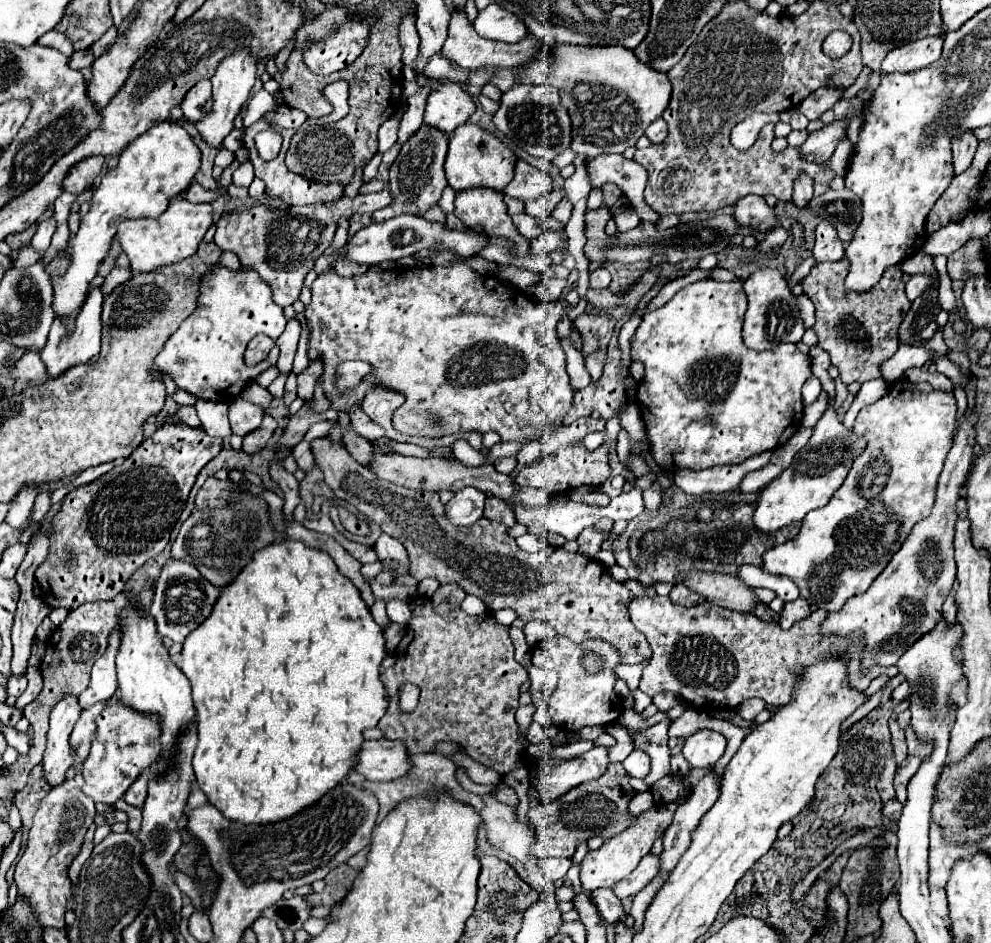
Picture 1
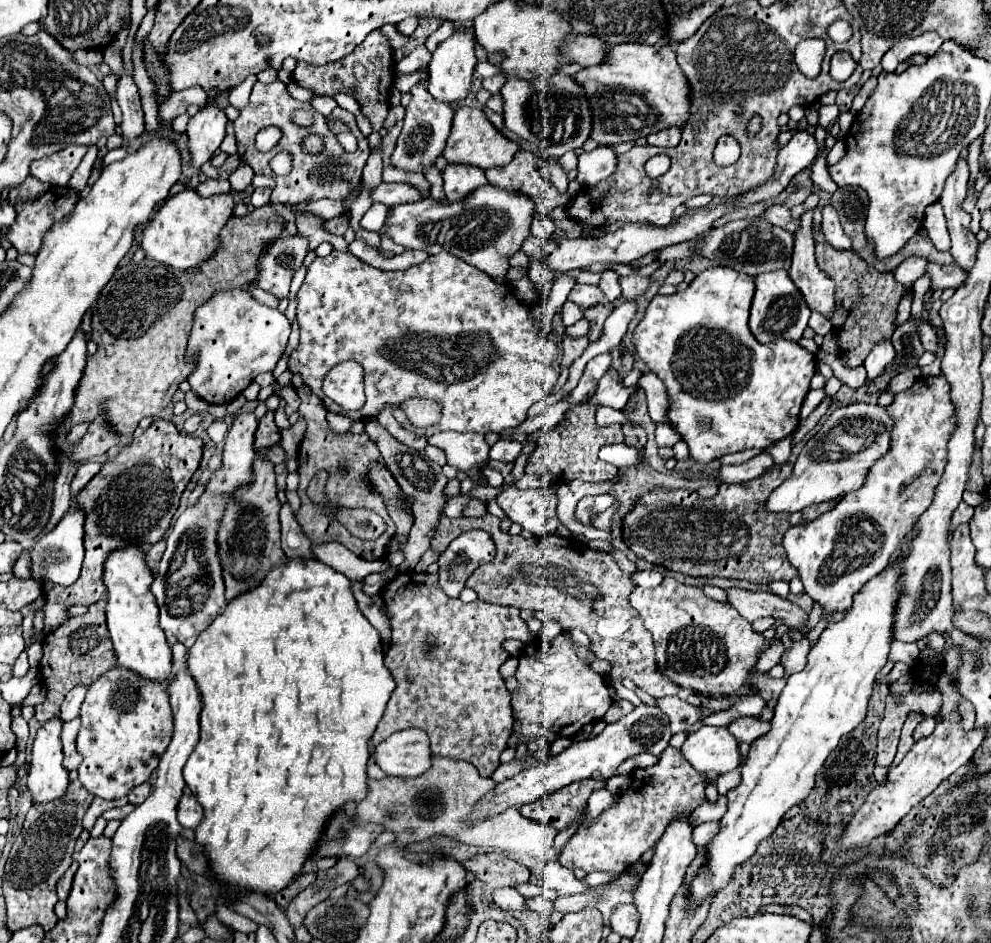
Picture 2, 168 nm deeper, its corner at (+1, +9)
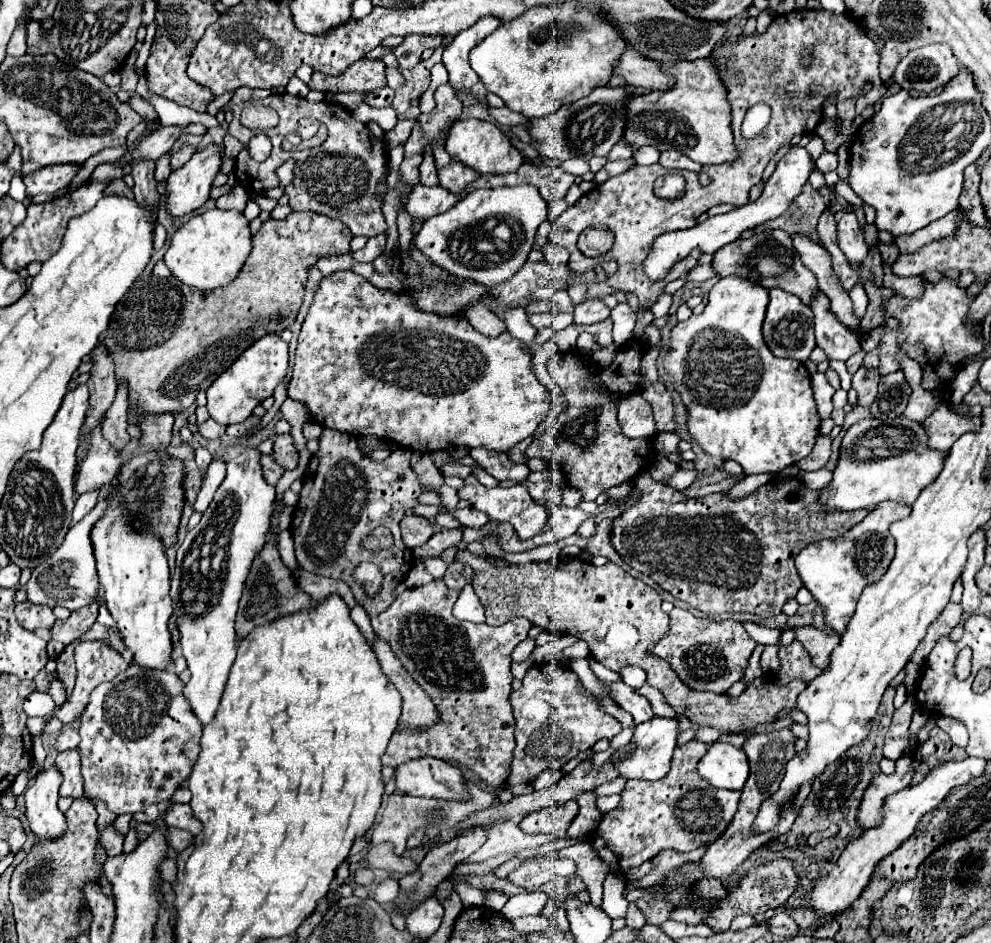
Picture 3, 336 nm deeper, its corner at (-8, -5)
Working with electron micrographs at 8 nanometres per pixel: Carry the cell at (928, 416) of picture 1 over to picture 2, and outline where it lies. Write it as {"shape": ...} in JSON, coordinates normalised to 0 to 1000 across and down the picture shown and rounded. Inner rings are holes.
{"shape":[[[928,399],[924,401],[922,409],[904,418],[902,426],[894,431],[896,441],[900,443],[902,452],[898,458],[898,477],[882,490],[882,494],[876,498],[872,513],[862,520],[852,524],[844,537],[836,543],[831,543],[827,549],[819,554],[811,554],[805,558],[797,558],[793,562],[789,579],[795,587],[797,598],[805,604],[805,611],[811,619],[811,628],[827,638],[830,652],[825,662],[816,669],[812,676],[820,686],[827,672],[835,665],[831,653],[840,649],[853,650],[854,645],[860,643],[860,632],[882,611],[886,611],[900,594],[902,585],[908,581],[908,575],[912,566],[916,566],[926,551],[926,547],[938,537],[940,524],[949,511],[949,505],[955,494],[955,469],[959,460],[963,458],[965,443],[963,443],[963,428],[959,424],[959,407],[955,405],[953,399]]]}

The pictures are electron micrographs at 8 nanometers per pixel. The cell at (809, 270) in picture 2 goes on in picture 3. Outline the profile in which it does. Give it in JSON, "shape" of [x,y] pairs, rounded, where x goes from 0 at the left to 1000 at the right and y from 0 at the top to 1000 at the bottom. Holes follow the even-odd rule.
{"shape":[[[826,310],[826,318],[822,320],[820,333],[824,367],[835,375],[837,382],[853,384],[857,378],[869,371],[867,354],[851,348],[851,344],[847,344],[843,335],[839,335],[839,329],[835,327],[835,314],[830,314],[830,310]]]}

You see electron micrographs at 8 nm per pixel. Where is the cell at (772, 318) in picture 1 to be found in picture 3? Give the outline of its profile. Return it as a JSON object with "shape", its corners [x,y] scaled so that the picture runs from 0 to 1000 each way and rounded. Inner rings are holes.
{"shape":[[[788,305],[776,308],[778,318],[774,324],[774,335],[770,341],[770,358],[776,367],[776,371],[786,380],[800,380],[806,384],[812,384],[816,375],[822,369],[822,356],[820,356],[820,331],[812,322],[806,322],[804,314],[798,314],[796,310],[790,310]]]}

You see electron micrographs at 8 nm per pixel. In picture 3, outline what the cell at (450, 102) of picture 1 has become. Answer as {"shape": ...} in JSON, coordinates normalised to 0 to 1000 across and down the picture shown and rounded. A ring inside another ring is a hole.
{"shape":[[[489,17],[483,19],[475,30],[463,34],[463,38],[459,38],[459,42],[449,51],[447,55],[447,68],[453,76],[453,87],[459,95],[465,93],[473,93],[479,87],[483,87],[483,81],[479,81],[479,74],[473,70],[473,55],[479,47],[483,47],[483,42],[487,42],[487,38],[495,36],[502,28],[506,28],[506,21],[499,17]]]}

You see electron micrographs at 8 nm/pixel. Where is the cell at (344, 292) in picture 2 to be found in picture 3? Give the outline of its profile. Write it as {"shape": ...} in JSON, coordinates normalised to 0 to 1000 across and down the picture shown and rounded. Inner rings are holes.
{"shape":[[[352,286],[346,288],[338,288],[334,293],[328,293],[326,299],[322,301],[322,308],[318,312],[318,318],[312,324],[312,333],[306,341],[304,354],[302,354],[302,363],[300,363],[300,371],[298,371],[298,386],[296,386],[296,399],[292,405],[292,422],[306,426],[312,437],[314,443],[330,454],[342,456],[342,458],[350,458],[354,462],[366,462],[366,464],[374,464],[380,462],[386,469],[399,469],[415,479],[441,479],[441,477],[457,477],[463,473],[471,473],[471,475],[491,475],[491,477],[499,477],[499,479],[510,479],[514,475],[518,475],[522,469],[526,469],[528,464],[536,462],[542,452],[546,448],[550,448],[554,431],[556,431],[556,418],[552,416],[552,411],[542,405],[538,392],[536,392],[536,375],[526,371],[526,363],[522,358],[518,358],[514,352],[502,356],[502,358],[491,358],[487,354],[483,354],[471,337],[455,337],[455,339],[445,339],[445,335],[435,335],[431,331],[423,331],[411,312],[397,312],[393,308],[382,308],[376,301],[372,301],[366,293],[360,293]]]}

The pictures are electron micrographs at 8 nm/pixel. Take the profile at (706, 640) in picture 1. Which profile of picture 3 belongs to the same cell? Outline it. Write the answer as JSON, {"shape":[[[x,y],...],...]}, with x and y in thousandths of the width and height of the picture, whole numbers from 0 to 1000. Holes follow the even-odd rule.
{"shape":[[[679,645],[675,651],[677,670],[661,683],[659,694],[673,700],[683,717],[697,732],[713,732],[721,736],[732,736],[752,713],[754,700],[762,689],[762,679],[752,670],[746,660],[717,660],[713,655],[703,655],[693,647]]]}

